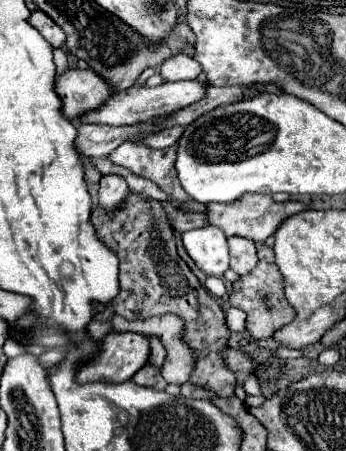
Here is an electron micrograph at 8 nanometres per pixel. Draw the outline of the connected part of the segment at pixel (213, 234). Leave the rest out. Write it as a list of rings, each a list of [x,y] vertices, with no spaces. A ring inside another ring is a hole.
[[[210,225],[186,231],[182,235],[182,241],[188,255],[206,275],[216,275],[216,277],[224,275],[224,271],[228,269],[230,255],[228,255],[226,235],[218,227]]]

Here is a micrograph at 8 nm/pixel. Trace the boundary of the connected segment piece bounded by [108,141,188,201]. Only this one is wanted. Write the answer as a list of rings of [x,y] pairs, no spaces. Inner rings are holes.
[[[126,141],[116,151],[112,151],[108,159],[112,159],[116,165],[128,167],[140,177],[152,179],[154,183],[158,183],[158,187],[162,187],[176,201],[188,199],[188,195],[180,187],[176,167],[174,167],[176,147],[168,147],[160,151],[160,149],[150,149],[150,147],[142,147],[132,141]]]

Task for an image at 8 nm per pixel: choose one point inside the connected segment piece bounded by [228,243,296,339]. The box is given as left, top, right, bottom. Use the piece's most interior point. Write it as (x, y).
(260, 294)

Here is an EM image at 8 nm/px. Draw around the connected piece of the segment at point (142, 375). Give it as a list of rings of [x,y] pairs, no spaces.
[[[144,365],[134,377],[132,377],[134,383],[138,385],[144,385],[144,387],[154,387],[154,389],[166,389],[166,381],[164,377],[160,375],[160,369],[156,365]]]

